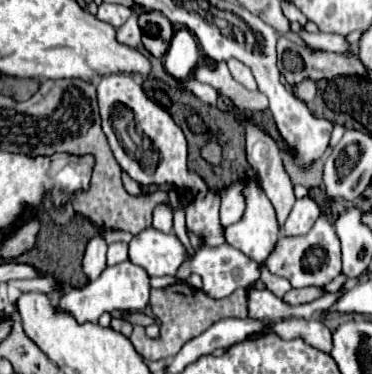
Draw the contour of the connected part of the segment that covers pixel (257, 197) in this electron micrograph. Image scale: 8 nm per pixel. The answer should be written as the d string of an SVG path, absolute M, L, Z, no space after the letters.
M247 179L245 181L245 197L246 207L243 217L237 223L225 227L223 229L223 237L225 237L225 241L229 245L233 245L241 253L245 253L247 257L251 257L253 261L263 265L265 259L269 257L269 253L273 251L277 239L279 239L279 223L277 223L277 217L275 217L275 211L271 207L269 199L265 197L261 185L255 179Z

